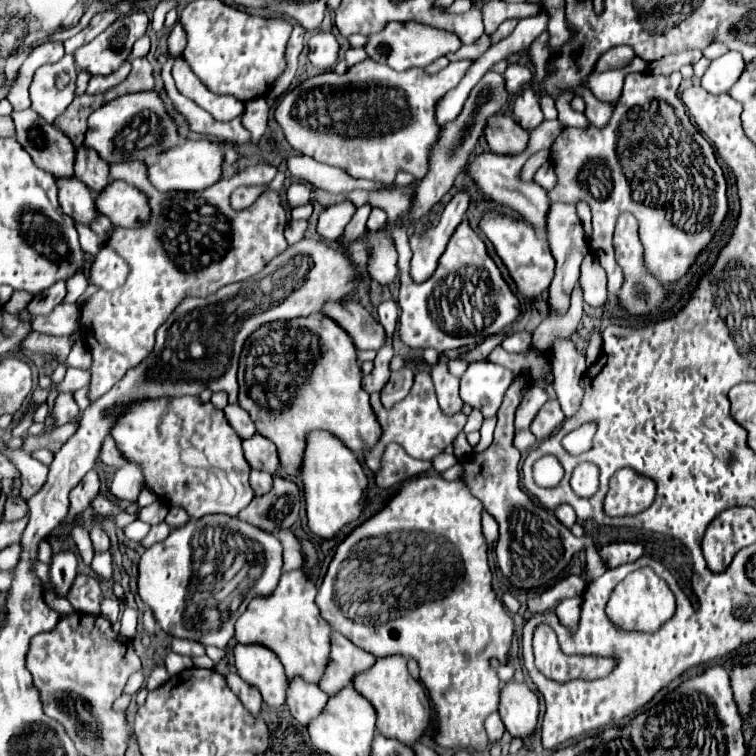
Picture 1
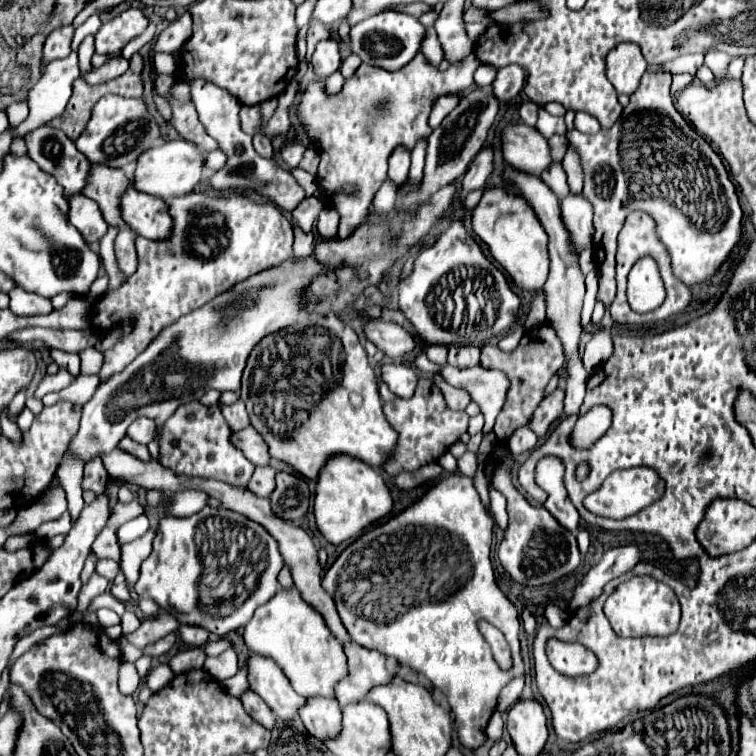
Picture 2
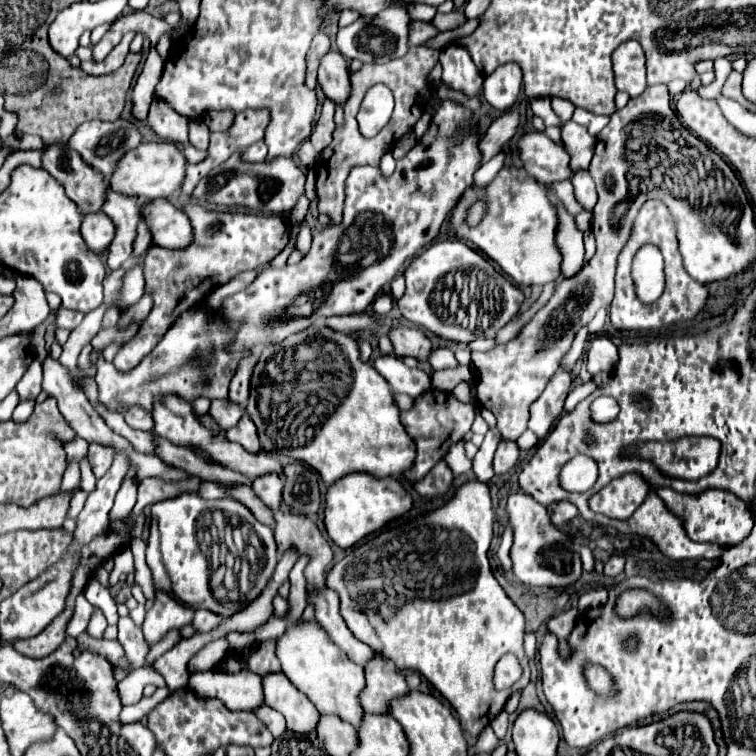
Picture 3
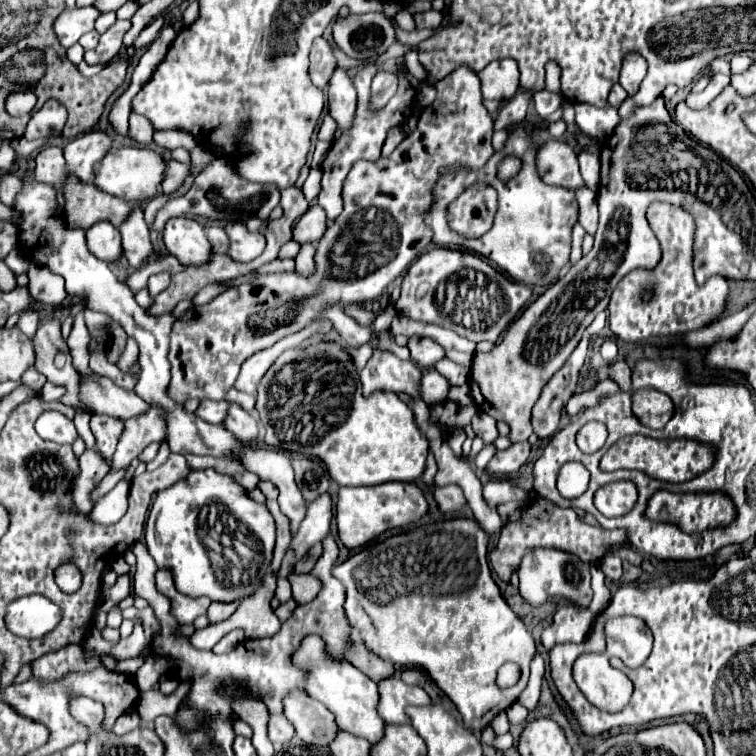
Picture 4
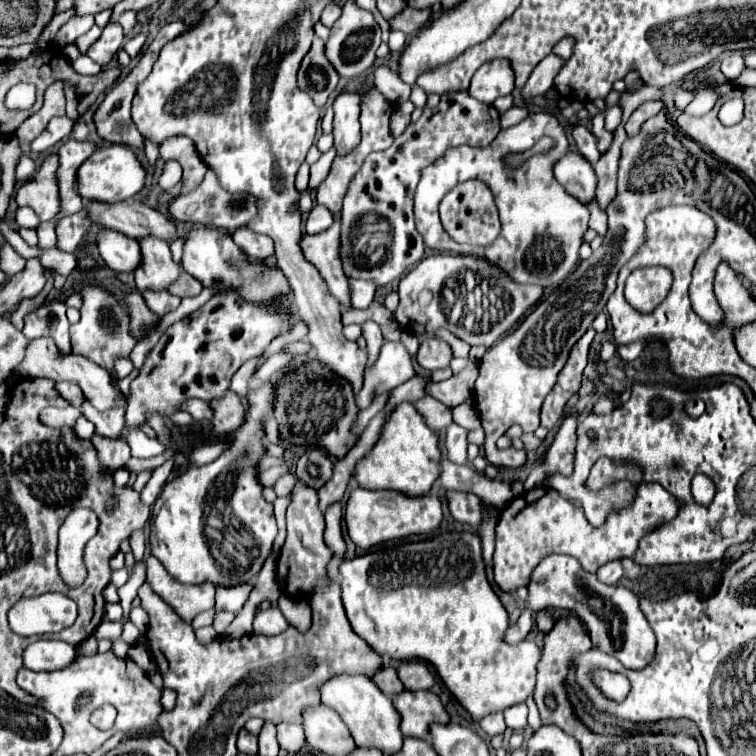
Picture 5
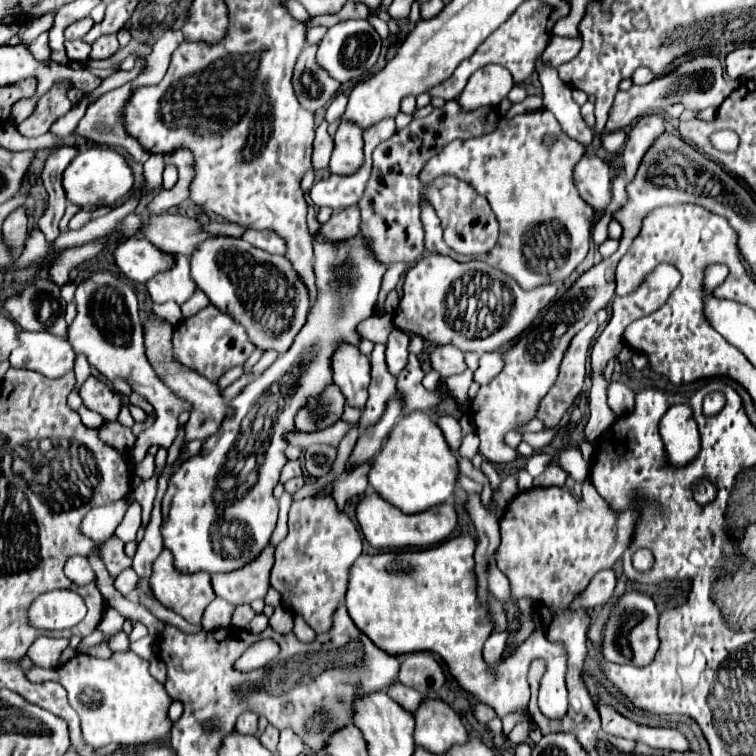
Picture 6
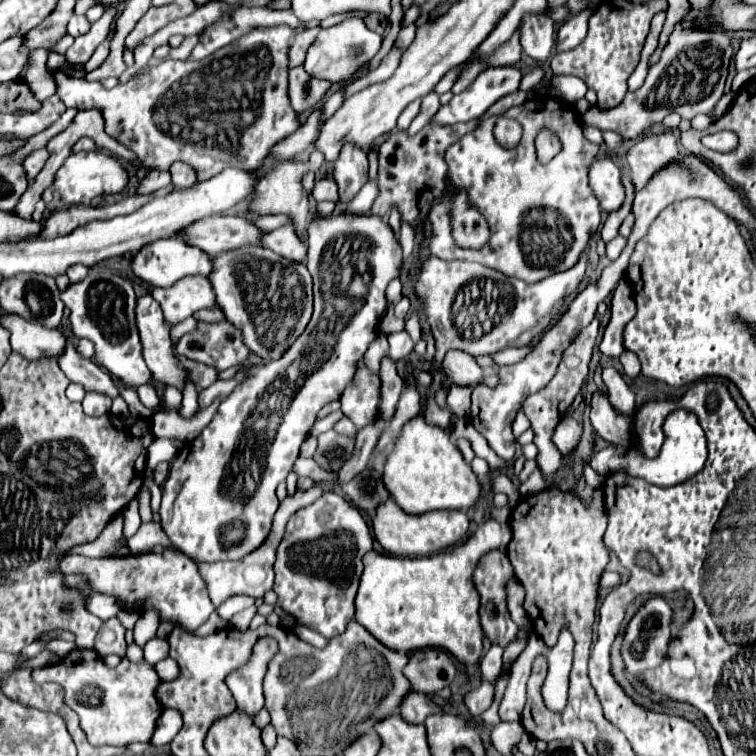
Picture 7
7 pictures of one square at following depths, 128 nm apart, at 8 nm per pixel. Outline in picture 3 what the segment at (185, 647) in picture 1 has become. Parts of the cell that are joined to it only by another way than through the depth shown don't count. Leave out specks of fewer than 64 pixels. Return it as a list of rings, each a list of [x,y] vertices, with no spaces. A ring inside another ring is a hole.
[[[196,610],[194,620],[192,620],[192,626],[194,626],[196,632],[210,632],[210,630],[214,630],[220,622],[222,622],[220,616],[212,616],[212,612]]]

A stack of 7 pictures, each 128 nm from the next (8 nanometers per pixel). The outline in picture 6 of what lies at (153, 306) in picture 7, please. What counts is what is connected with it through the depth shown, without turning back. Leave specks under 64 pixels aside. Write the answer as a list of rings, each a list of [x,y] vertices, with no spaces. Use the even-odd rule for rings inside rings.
[[[152,316],[152,320],[146,322],[146,326],[144,326],[144,344],[146,344],[146,356],[152,364],[152,368],[156,370],[158,378],[164,384],[168,384],[180,398],[192,402],[192,406],[194,406],[190,420],[184,424],[184,444],[182,446],[188,446],[192,440],[204,442],[204,440],[208,440],[208,436],[216,434],[220,424],[224,422],[224,418],[228,418],[228,412],[232,412],[232,408],[224,400],[224,396],[216,384],[208,384],[208,380],[204,380],[204,376],[196,376],[196,372],[192,372],[188,368],[180,368],[180,364],[174,362],[174,358],[170,354],[170,350],[172,350],[170,332],[172,332],[172,326],[166,320]]]

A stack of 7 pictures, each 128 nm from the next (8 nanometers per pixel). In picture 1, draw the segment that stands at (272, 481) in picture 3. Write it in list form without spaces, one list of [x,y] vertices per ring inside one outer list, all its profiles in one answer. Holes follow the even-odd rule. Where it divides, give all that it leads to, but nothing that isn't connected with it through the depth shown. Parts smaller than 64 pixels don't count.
[[[252,472],[250,484],[256,496],[264,496],[272,488],[272,476],[268,472]]]

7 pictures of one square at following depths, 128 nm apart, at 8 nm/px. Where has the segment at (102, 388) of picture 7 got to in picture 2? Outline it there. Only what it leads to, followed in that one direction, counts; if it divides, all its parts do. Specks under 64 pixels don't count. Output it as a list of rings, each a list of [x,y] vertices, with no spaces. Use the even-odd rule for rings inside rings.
[[[92,460],[84,466],[84,480],[82,480],[82,490],[94,490],[94,492],[104,492],[108,484],[108,472],[102,466],[102,460]]]

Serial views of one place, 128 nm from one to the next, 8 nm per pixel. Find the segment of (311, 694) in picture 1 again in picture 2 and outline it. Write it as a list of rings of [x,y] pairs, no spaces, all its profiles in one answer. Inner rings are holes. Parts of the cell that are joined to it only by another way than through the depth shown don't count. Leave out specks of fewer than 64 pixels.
[[[310,696],[298,710],[298,716],[306,730],[316,736],[318,740],[326,740],[340,732],[342,710],[334,698],[324,696]]]

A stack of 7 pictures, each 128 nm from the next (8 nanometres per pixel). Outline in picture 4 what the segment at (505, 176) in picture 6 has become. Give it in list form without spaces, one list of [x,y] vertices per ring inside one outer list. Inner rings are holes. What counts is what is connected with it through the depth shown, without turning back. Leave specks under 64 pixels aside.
[[[520,126],[514,128],[508,136],[506,148],[492,156],[492,160],[484,166],[484,172],[470,172],[464,176],[444,176],[444,184],[436,188],[436,208],[428,214],[428,226],[434,230],[434,244],[456,248],[462,246],[464,250],[470,250],[474,254],[480,254],[484,258],[490,258],[496,262],[514,282],[526,284],[526,286],[550,286],[556,282],[556,276],[562,266],[568,264],[570,258],[570,234],[572,226],[578,220],[576,200],[572,190],[564,190],[560,186],[548,186],[540,180],[536,172],[534,154],[538,150],[538,144],[534,144],[532,136],[522,130]],[[506,156],[516,156],[522,160],[522,168],[516,176],[510,180],[498,178],[498,162]],[[486,182],[498,192],[498,212],[494,218],[494,226],[480,238],[466,238],[458,232],[452,232],[446,220],[448,206],[472,184]],[[550,192],[550,196],[546,196]],[[540,256],[540,260],[536,260]]]

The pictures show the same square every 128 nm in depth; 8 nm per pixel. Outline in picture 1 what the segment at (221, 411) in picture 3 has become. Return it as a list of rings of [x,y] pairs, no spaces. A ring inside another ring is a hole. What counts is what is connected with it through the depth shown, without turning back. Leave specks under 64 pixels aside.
[[[228,404],[224,408],[224,414],[230,422],[230,426],[236,430],[236,434],[246,440],[246,438],[252,438],[256,434],[256,426],[252,424],[252,418],[248,416],[248,412],[244,412],[238,404]]]

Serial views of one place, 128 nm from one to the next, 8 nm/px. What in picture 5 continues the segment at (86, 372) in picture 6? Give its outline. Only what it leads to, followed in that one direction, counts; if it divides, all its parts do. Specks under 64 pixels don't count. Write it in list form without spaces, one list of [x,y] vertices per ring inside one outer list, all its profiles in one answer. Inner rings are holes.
[[[58,382],[54,388],[56,388],[56,392],[58,392],[66,402],[70,402],[72,406],[76,406],[78,410],[82,408],[84,396],[82,396],[80,388],[76,388],[74,384],[68,384],[68,382]]]

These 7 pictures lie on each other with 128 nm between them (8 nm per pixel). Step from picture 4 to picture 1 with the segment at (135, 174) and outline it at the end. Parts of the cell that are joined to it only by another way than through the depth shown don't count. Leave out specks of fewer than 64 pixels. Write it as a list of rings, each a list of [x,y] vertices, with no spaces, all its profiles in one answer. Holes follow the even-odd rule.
[[[186,140],[178,144],[176,148],[162,152],[160,160],[152,166],[148,166],[148,178],[156,188],[162,192],[172,192],[172,190],[184,190],[184,192],[198,192],[214,186],[222,178],[222,168],[224,168],[224,150],[220,142],[212,140]]]

